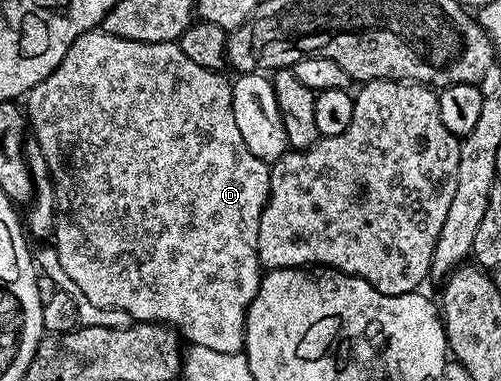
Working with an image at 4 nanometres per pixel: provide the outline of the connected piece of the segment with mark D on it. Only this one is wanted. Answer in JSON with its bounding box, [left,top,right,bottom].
[27,29,270,354]

